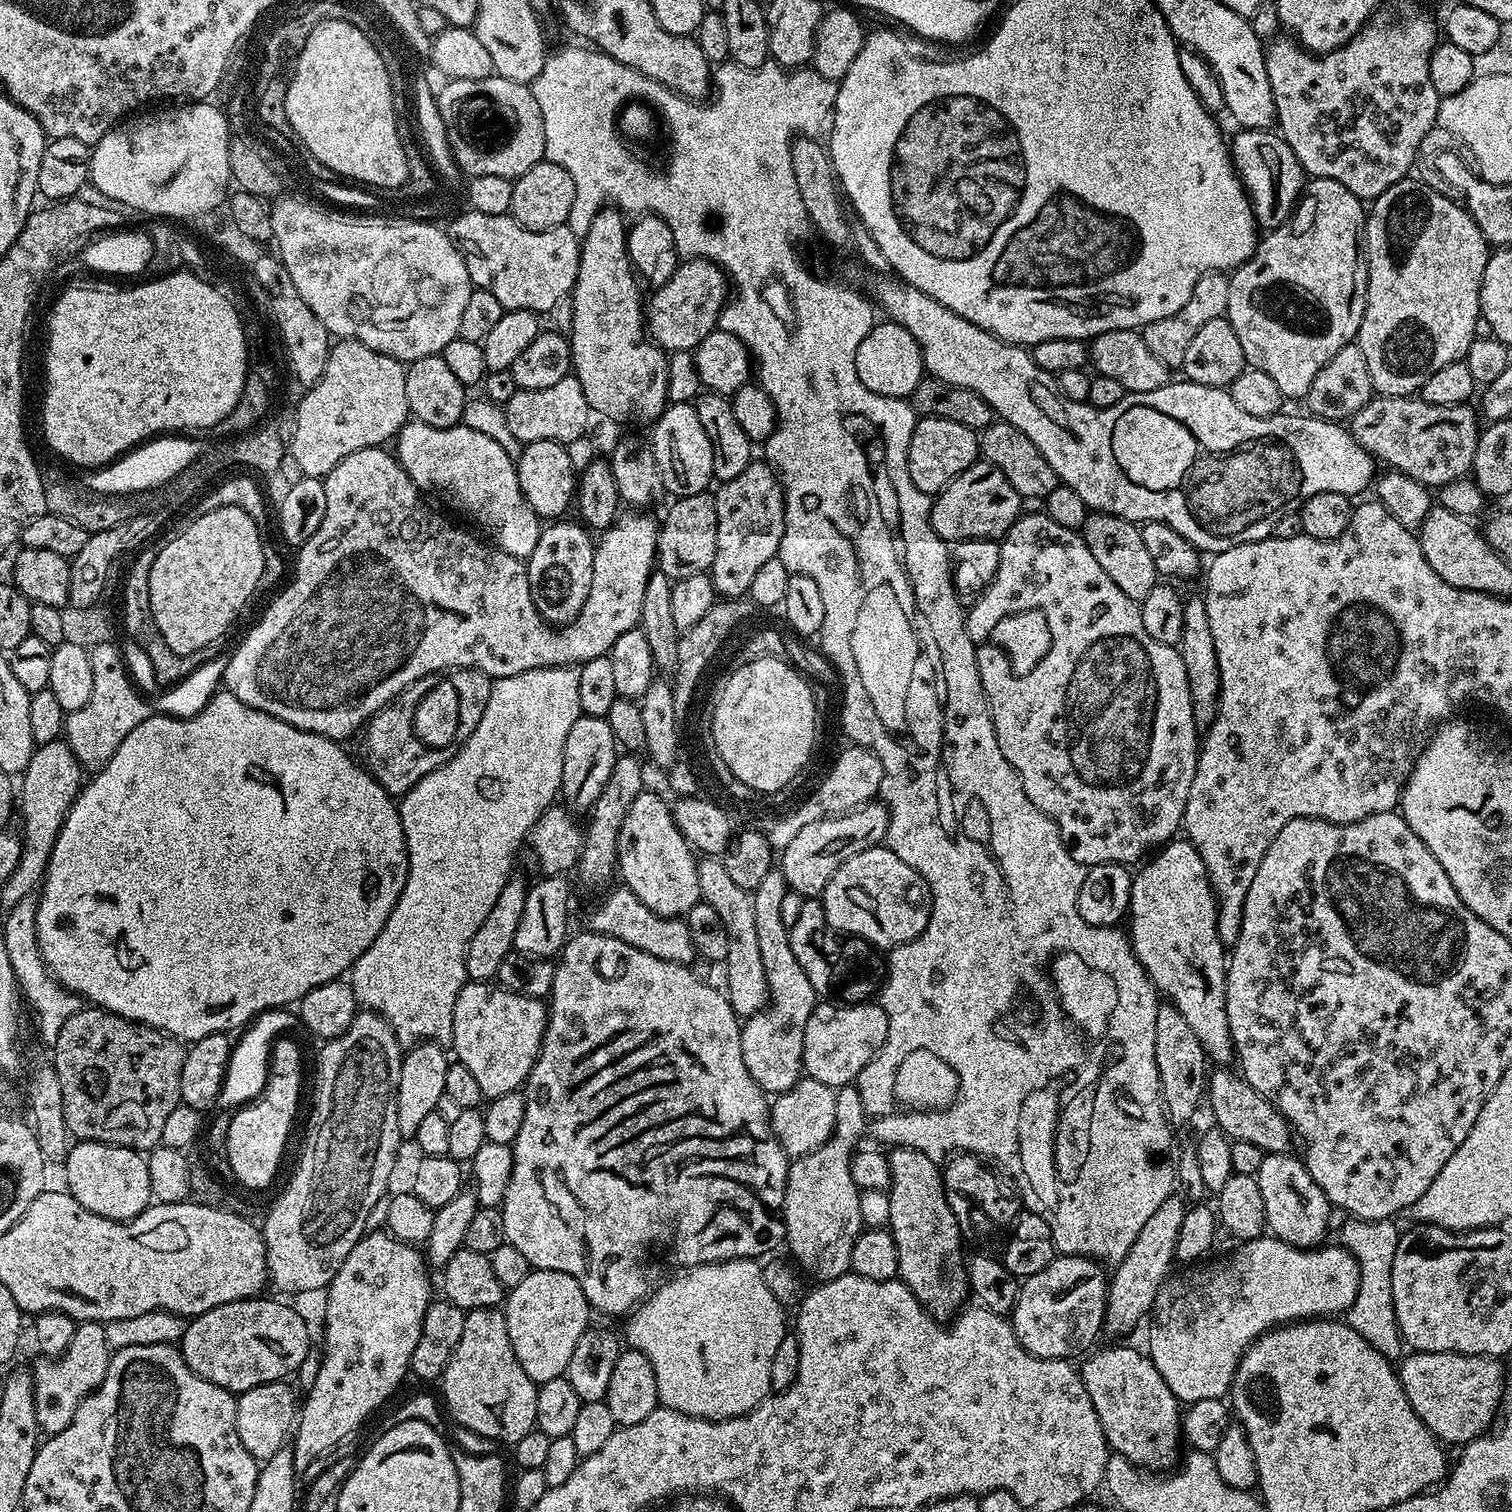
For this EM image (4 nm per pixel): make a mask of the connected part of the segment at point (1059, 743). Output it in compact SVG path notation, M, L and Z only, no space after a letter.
M1040 510L1030 513L1029 516L1028 513L1020 515L1000 540L998 574L994 574L994 582L990 582L984 595L967 609L966 623L969 629L977 630L976 628L982 627L983 624L985 626L986 618L992 614L995 616L1004 616L1010 612L1014 614L1014 610L1020 610L1020 608L1044 610L1042 622L1050 622L1050 627L1046 630L1054 630L1054 648L1048 648L1050 656L1038 668L1034 666L1034 670L1026 674L1008 674L1002 668L1002 664L996 660L997 650L990 650L990 642L981 643L977 647L976 661L980 671L980 681L984 687L988 709L992 712L998 746L1002 746L1002 754L1006 762L1010 762L1010 766L1014 766L1014 770L1020 775L1020 781L1030 802L1034 802L1034 806L1038 806L1038 810L1042 810L1058 826L1062 842L1070 858L1074 858L1074 862L1078 862L1081 866L1100 863L1132 866L1139 856L1147 857L1153 850L1169 843L1181 831L1184 822L1186 798L1190 794L1190 782L1194 782L1198 755L1198 729L1190 702L1186 666L1182 662L1179 651L1173 645L1154 642L1154 638L1146 634L1146 626L1142 626L1139 603L1129 598L1122 590L1118 590L1110 574L1106 574L1102 566L1098 566L1098 561L1094 559L1094 554L1090 554L1090 546L1086 546L1083 535L1066 526L1058 526L1054 518L1050 518Z

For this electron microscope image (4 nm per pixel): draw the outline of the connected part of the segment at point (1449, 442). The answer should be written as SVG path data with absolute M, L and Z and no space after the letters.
M1377 395L1352 416L1350 431L1381 465L1415 476L1423 484L1443 486L1452 483L1453 474L1471 473L1482 424L1471 403L1430 406L1419 398Z

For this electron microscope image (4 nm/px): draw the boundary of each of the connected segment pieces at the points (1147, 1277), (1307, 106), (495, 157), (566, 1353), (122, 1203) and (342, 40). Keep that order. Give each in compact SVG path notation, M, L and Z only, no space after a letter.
M1181 1195L1168 1196L1166 1202L1142 1226L1142 1231L1127 1252L1127 1257L1115 1267L1115 1274L1113 1277L1111 1275L1108 1286L1106 1324L1109 1329L1132 1328L1151 1310L1152 1304L1154 1308L1169 1275L1168 1270L1174 1264L1178 1232L1187 1209L1187 1203Z
M1408 8L1405 12L1396 12L1393 16L1383 16L1377 14L1361 28L1350 42L1346 42L1340 48L1335 48L1333 52L1323 54L1313 54L1300 47L1291 38L1276 38L1267 45L1264 53L1266 62L1266 74L1270 78L1270 86L1274 94L1274 106L1276 107L1276 124L1278 125L1279 135L1284 137L1285 142L1294 150L1298 162L1304 168L1309 177L1330 178L1334 182L1342 182L1346 190L1350 190L1361 200L1371 202L1377 196L1382 195L1390 186L1394 186L1398 181L1405 179L1408 172L1417 163L1420 154L1420 143L1422 138L1431 128L1437 127L1436 115L1440 109L1441 96L1434 90L1434 82L1430 82L1430 54L1434 51L1438 43L1438 24L1432 21L1432 16L1428 12L1423 12L1420 8Z
M495 74L481 80L448 80L445 85L438 92L440 117L444 123L444 132L448 135L452 158L456 161L457 169L461 173L465 172L465 177L498 174L515 178L526 174L530 166L539 164L544 159L542 110L538 110L538 102L534 102L534 94L529 85L510 82L510 78Z
M545 1268L529 1270L526 1278L522 1278L522 1282L518 1282L518 1286L507 1293L502 1311L506 1318L506 1330L510 1334L510 1346L514 1346L518 1362L522 1362L522 1370L526 1370L526 1374L537 1386L567 1373L574 1346L578 1346L578 1338L582 1338L584 1331L590 1327L588 1300L589 1293L584 1292L580 1283L570 1278L570 1274Z
M81 1140L73 1143L68 1150L68 1159L63 1161L64 1176L68 1179L67 1191L86 1210L111 1220L132 1220L147 1210L154 1197L150 1186L148 1161L137 1149L124 1148L120 1144L103 1144L97 1140Z
M326 20L317 26L310 34L310 38L306 38L306 46L302 46L299 56L294 61L296 73L288 80L286 114L290 118L290 126L294 126L298 138L302 138L306 142L310 154L314 154L314 158L318 162L322 162L337 177L349 176L352 179L349 181L359 182L361 185L368 184L372 188L382 187L385 190L391 190L391 188L396 190L399 189L400 184L406 182L408 170L406 154L403 153L402 142L398 138L398 126L395 124L394 98L391 94L391 82L394 76L393 73L388 73L388 64L383 60L382 52L375 48L373 37L368 37L367 34L365 29L350 26L345 20Z

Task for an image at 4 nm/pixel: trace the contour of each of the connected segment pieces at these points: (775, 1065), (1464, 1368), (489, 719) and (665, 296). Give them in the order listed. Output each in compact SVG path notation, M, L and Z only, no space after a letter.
M773 866L766 874L762 882L758 883L755 891L752 892L752 901L754 902L754 918L758 926L758 950L762 950L762 966L766 966L766 978L768 979L768 998L770 1003L765 1007L763 1012L756 1013L755 1016L749 1016L743 1021L740 1029L740 1037L742 1038L742 1062L746 1062L746 1070L750 1070L750 1074L754 1078L756 1085L764 1089L768 1094L779 1094L788 1092L802 1079L804 1072L803 1064L803 1032L806 1030L807 1019L810 1018L811 1012L818 1003L818 997L814 986L810 986L810 978L806 978L806 970L802 970L802 966L798 966L798 958L794 958L794 950L790 950L790 938L788 937L789 925L786 923L786 916L784 920L784 899L790 896L790 889L788 887L788 880L784 876L783 867Z
M1418 1352L1405 1355L1398 1364L1400 1385L1404 1388L1410 1406L1418 1418L1428 1427L1428 1431L1445 1445L1463 1446L1468 1441L1483 1436L1493 1427L1492 1415L1501 1407L1500 1399L1504 1396L1504 1372L1500 1369L1501 1361L1486 1356L1463 1356L1457 1352Z
M576 666L562 668L539 668L538 670L526 670L522 674L502 676L492 681L490 690L490 702L486 702L486 710L482 710L482 718L478 726L470 734L470 738L463 741L460 753L449 755L448 760L438 770L422 777L405 796L399 797L398 807L400 821L408 847L408 877L406 886L390 914L386 918L386 926L374 938L372 945L368 947L356 960L350 969L350 983L356 1003L361 1009L376 1012L387 1020L388 1025L394 1030L397 1040L401 1045L411 1046L421 1042L431 1042L441 1046L451 1045L452 1023L454 1022L454 1002L456 995L460 993L468 980L466 970L466 950L470 946L470 938L474 938L478 926L486 922L486 914L494 906L498 894L502 894L502 886L506 886L509 876L513 875L512 863L516 860L516 851L525 847L528 833L538 822L540 815L553 807L554 801L560 796L560 783L562 782L562 750L566 746L566 734L570 734L570 726L582 715L578 702L578 678L580 669Z
M688 258L677 264L670 282L651 293L646 304L646 331L653 344L665 353L676 351L692 352L710 333L717 331L722 320L722 309L730 296L730 280L721 265L707 258Z

